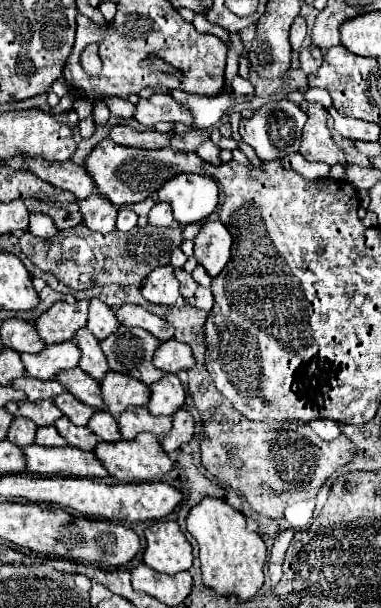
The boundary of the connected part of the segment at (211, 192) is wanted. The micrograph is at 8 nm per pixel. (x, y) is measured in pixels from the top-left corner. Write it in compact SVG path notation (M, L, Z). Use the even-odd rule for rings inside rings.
M176 175L160 187L158 197L172 205L180 225L204 221L218 207L218 187L208 175Z

